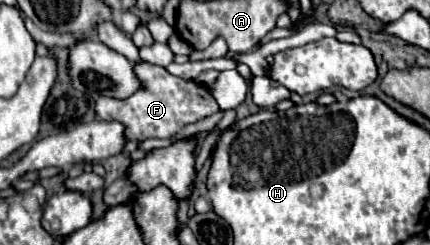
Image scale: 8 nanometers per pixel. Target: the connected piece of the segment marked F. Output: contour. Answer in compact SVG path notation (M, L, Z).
M139 63L135 65L135 75L145 83L143 91L137 91L125 101L119 101L113 97L99 97L97 107L95 107L99 119L123 123L127 127L125 135L131 141L169 139L177 135L181 127L189 123L197 123L219 111L219 105L207 87L195 81L183 81L179 77L173 77L163 67L151 65L151 63Z

